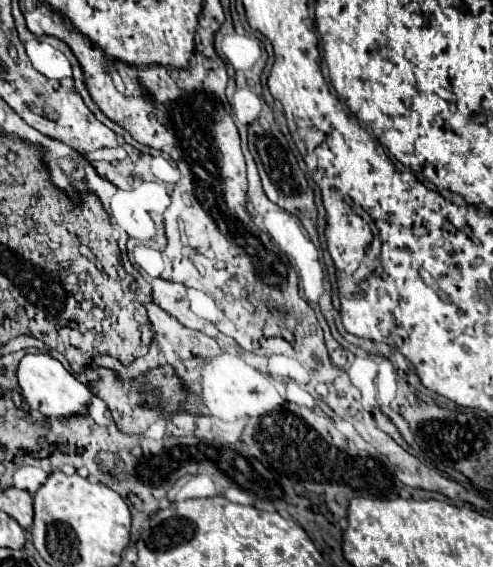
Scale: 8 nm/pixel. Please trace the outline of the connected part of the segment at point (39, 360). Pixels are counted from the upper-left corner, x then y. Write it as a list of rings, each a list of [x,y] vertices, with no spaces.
[[[48,353],[26,355],[20,361],[18,381],[20,393],[28,401],[30,411],[40,411],[46,417],[68,417],[74,413],[84,413],[90,405],[90,399],[96,395],[96,387],[90,381],[88,383],[78,381],[64,369],[64,365],[58,359],[50,357]]]

